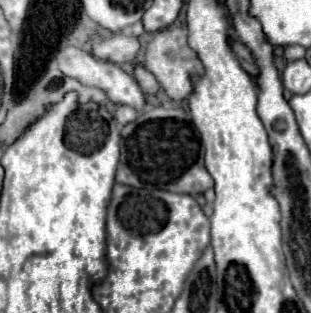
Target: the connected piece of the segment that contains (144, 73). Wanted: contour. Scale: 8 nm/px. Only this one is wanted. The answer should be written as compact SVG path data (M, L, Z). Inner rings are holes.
M136 64L136 66L134 66L132 76L134 76L134 80L138 82L138 86L140 86L146 94L156 94L156 92L160 90L158 80L154 78L154 74L152 74L152 72L148 72L142 64Z

